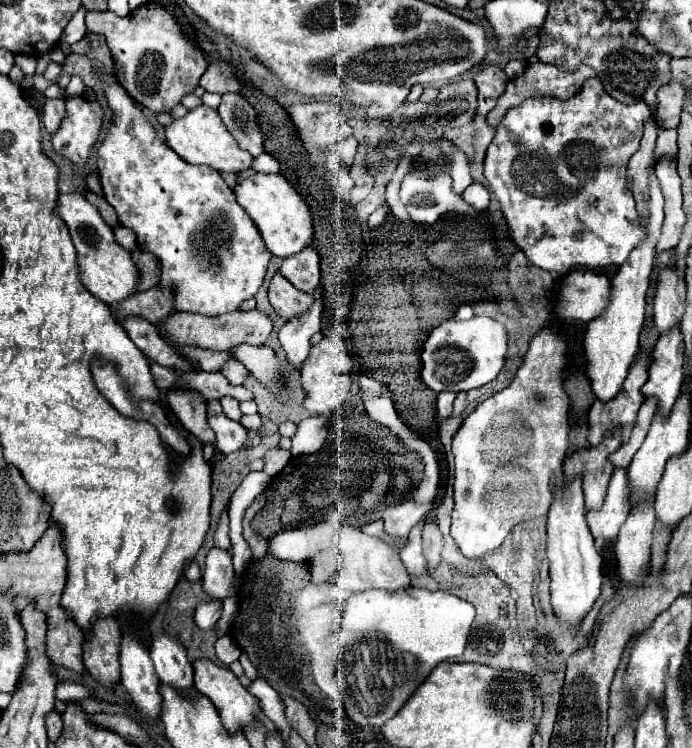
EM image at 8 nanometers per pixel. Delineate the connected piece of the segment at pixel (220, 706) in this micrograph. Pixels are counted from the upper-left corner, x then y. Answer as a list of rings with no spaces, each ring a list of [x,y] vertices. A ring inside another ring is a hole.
[[[199,658],[195,662],[195,688],[201,694],[205,694],[215,704],[215,708],[217,708],[217,712],[221,716],[221,724],[229,732],[235,732],[235,728],[245,728],[247,730],[247,722],[249,720],[257,720],[257,712],[261,710],[257,698],[253,698],[247,692],[247,688],[241,686],[241,682],[237,680],[237,676],[229,668],[215,666],[215,662],[211,662],[207,658]]]

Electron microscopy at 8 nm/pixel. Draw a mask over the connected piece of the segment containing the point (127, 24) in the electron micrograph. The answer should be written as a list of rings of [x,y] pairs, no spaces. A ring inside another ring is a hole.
[[[147,2],[129,16],[117,16],[111,12],[87,12],[87,28],[107,38],[115,62],[115,74],[129,96],[141,106],[153,112],[171,112],[185,94],[191,94],[201,74],[207,70],[203,52],[197,50],[183,34],[175,18],[159,4]]]

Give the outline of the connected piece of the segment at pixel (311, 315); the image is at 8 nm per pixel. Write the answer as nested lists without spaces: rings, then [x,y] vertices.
[[[317,286],[311,294],[313,294],[313,306],[307,312],[287,320],[279,330],[279,342],[287,352],[287,362],[293,372],[297,372],[297,366],[305,362],[311,348],[311,342],[309,342],[311,336],[321,330],[321,318],[323,318],[321,314],[325,306],[321,286]]]

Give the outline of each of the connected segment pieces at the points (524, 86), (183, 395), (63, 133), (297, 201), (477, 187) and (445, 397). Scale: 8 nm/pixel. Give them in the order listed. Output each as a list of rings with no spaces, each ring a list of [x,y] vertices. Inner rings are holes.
[[[533,60],[533,62],[527,64],[527,70],[525,70],[519,78],[509,80],[505,94],[497,100],[497,106],[489,112],[487,124],[493,126],[493,128],[497,128],[499,122],[503,120],[505,112],[507,112],[509,108],[519,106],[519,104],[521,104],[523,100],[527,100],[527,98],[556,97],[561,100],[571,98],[575,92],[581,90],[581,86],[583,86],[583,82],[585,82],[587,78],[595,78],[595,76],[597,76],[597,72],[595,72],[593,68],[589,68],[589,66],[581,66],[581,68],[575,68],[575,70],[565,70],[565,68],[557,66],[557,64],[545,64],[545,62]]]
[[[193,390],[193,392],[169,392],[167,394],[167,404],[179,418],[179,422],[189,430],[201,444],[213,444],[215,446],[215,434],[211,426],[207,424],[207,414],[205,414],[205,398]]]
[[[81,96],[67,100],[67,114],[61,128],[51,136],[53,148],[73,160],[77,168],[85,168],[87,156],[99,138],[103,110],[97,102],[87,102]]]
[[[253,174],[235,186],[237,202],[253,218],[273,256],[287,258],[303,250],[313,240],[313,220],[305,198],[281,174]]]
[[[471,182],[463,190],[463,200],[473,208],[487,208],[489,206],[489,190],[487,190],[487,186],[483,186],[479,182]]]
[[[439,392],[437,394],[437,414],[439,418],[449,418],[453,412],[453,400],[455,400],[455,392]]]

